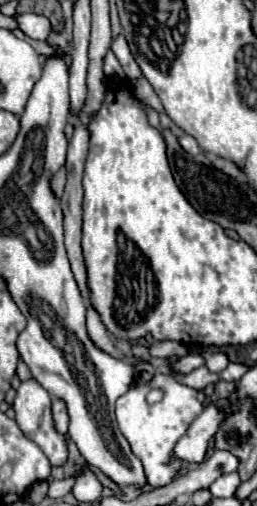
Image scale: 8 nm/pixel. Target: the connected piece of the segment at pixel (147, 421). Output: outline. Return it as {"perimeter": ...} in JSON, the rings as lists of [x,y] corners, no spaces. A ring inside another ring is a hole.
{"perimeter":[[[157,375],[153,383],[141,385],[141,387],[131,387],[121,399],[117,399],[117,423],[123,427],[123,435],[127,437],[131,451],[141,459],[145,467],[145,477],[147,483],[153,487],[161,487],[173,481],[177,475],[179,467],[183,465],[181,461],[171,461],[171,453],[175,443],[181,439],[181,435],[187,431],[189,423],[201,413],[203,405],[197,399],[197,391],[193,387],[187,387],[179,383],[177,379],[169,375]],[[149,387],[161,387],[165,391],[163,401],[155,405],[147,405],[145,395]]]}

